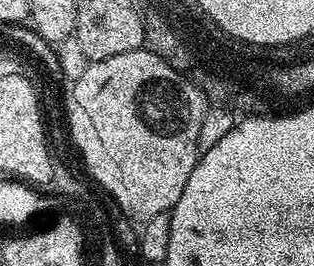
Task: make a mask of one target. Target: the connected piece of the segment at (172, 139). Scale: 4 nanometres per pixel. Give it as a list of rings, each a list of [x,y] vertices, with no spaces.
[[[143,48],[108,60],[90,62],[84,76],[73,82],[69,89],[68,96],[73,105],[68,115],[74,135],[77,135],[78,143],[93,167],[98,186],[105,192],[107,190],[114,197],[115,204],[128,217],[135,218],[135,223],[169,214],[180,200],[180,192],[184,192],[184,184],[188,184],[188,176],[192,176],[192,168],[200,157],[198,137],[208,99],[198,82],[171,66],[160,55]]]

